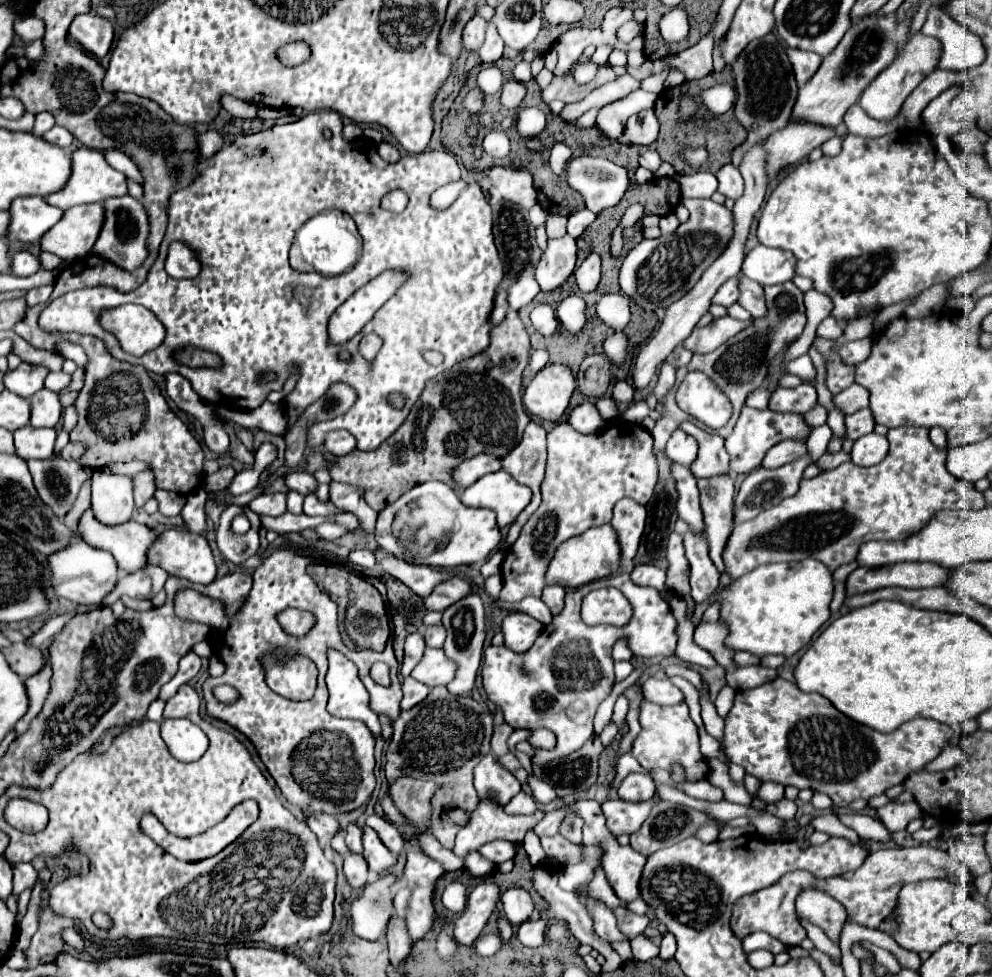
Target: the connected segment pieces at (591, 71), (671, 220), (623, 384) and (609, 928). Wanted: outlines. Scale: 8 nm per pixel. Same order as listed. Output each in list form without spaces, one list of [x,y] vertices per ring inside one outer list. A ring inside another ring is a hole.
[[[593,63],[579,65],[573,73],[574,79],[578,84],[588,83],[595,77],[597,70],[598,65]]]
[[[674,212],[660,218],[660,230],[662,230],[662,234],[672,234],[672,232],[678,228],[678,224],[680,224],[680,222],[678,222],[678,218],[676,218]]]
[[[618,380],[616,386],[614,386],[614,398],[616,400],[622,400],[622,402],[630,402],[632,396],[634,396],[632,386],[626,380]]]
[[[588,884],[580,886],[578,890],[574,890],[574,894],[578,896],[578,900],[588,908],[592,922],[594,922],[594,932],[606,940],[606,942],[618,942],[624,940],[624,934],[620,934],[618,926],[616,926],[616,916],[612,912],[612,908],[608,908],[604,902],[598,902],[596,898],[590,896],[590,888]]]

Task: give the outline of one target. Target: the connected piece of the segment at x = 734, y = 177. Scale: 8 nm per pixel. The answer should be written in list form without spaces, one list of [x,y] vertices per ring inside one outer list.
[[[732,164],[724,166],[724,170],[718,170],[716,178],[720,182],[720,186],[718,186],[720,194],[724,194],[726,198],[732,198],[732,200],[738,200],[742,196],[742,192],[744,192],[744,178]]]

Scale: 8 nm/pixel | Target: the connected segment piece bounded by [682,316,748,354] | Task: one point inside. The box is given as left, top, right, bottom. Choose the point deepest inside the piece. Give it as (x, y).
(706, 339)

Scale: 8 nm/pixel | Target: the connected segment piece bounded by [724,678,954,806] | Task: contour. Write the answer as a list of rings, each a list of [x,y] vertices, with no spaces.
[[[776,678],[758,688],[740,690],[726,718],[724,732],[726,756],[730,762],[742,766],[746,774],[756,776],[760,782],[770,780],[784,786],[796,786],[800,790],[810,788],[814,792],[828,794],[836,806],[848,806],[858,798],[870,800],[872,796],[880,796],[888,788],[902,784],[910,772],[916,772],[934,760],[954,734],[948,724],[940,724],[928,718],[910,720],[892,734],[882,734],[860,722],[854,722],[852,730],[852,718],[838,712],[828,698],[822,698],[820,694],[806,694],[796,684],[782,678]]]

